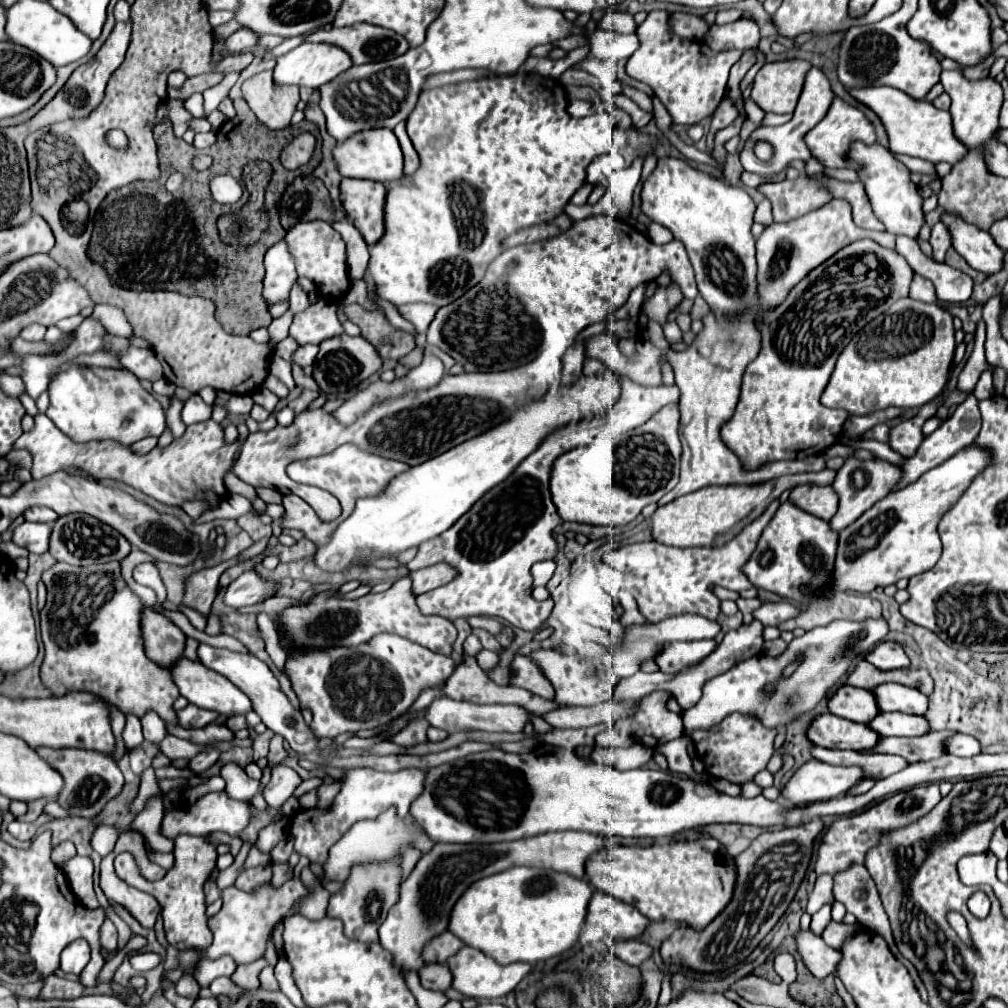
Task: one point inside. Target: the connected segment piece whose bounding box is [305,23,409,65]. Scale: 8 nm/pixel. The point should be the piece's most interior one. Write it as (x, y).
(366, 43)

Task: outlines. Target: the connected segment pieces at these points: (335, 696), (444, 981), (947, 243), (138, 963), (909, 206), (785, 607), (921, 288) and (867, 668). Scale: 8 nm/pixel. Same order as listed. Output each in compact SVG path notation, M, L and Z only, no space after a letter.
M377 635L359 647L301 651L287 657L287 673L301 707L313 711L311 729L317 737L337 737L347 731L371 731L403 715L421 689L437 687L453 673L451 657L429 651L397 635Z
M439 963L423 965L421 971L419 971L419 979L421 979L421 985L425 989L441 991L441 993L451 989L451 985L453 985L453 979L451 979L447 965L439 965Z
M935 223L935 227L931 229L931 239L929 243L933 245L933 259L943 263L943 257L945 257L945 251L951 247L951 235L949 235L949 229L945 227L945 223Z
M135 953L129 957L129 963L135 971L149 971L149 969L155 969L159 963L161 963L161 955L157 953Z
M853 141L847 161L859 163L859 181L867 187L867 197L873 205L873 213L885 225L885 229L893 235L917 237L921 227L925 225L925 213L923 197L919 195L919 187L911 181L911 171L903 163L893 159L891 151L879 143L865 145L861 141Z
M763 603L759 609L753 611L753 617L757 621L761 621L763 625L779 625L791 617L795 617L799 611L795 605L791 603Z
M915 275L915 277L913 277L909 297L911 297L911 299L925 301L925 303L935 303L935 301L937 301L937 295L935 295L935 291L933 291L933 283L929 283L929 279L925 279L925 277L921 277L921 275Z
M859 661L857 669L847 679L847 685L863 687L863 689L873 689L873 687L879 687L883 683L899 683L899 685L905 685L907 683L907 669L881 671L881 669L877 669L875 665L871 665L867 661Z

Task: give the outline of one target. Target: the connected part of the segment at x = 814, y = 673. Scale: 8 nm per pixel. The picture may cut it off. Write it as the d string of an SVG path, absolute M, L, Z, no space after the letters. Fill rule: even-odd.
M885 619L855 621L831 621L825 627L815 627L803 637L793 639L787 649L771 657L767 653L753 655L745 661L735 663L729 671L711 677L703 685L703 695L697 705L683 711L685 733L695 729L709 729L721 723L731 713L741 713L759 719L765 727L787 727L801 715L813 711L821 699L827 697L829 689L847 675L851 663L877 647L877 643L887 635ZM797 663L797 669L785 677L785 667Z

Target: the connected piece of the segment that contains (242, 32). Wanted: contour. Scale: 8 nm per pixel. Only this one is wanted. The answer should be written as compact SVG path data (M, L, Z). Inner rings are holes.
M241 27L241 29L237 29L233 35L227 37L225 45L227 45L229 51L237 53L237 51L241 51L241 49L253 47L253 45L257 43L257 39L259 39L259 35L257 35L255 31L251 31L249 27Z

